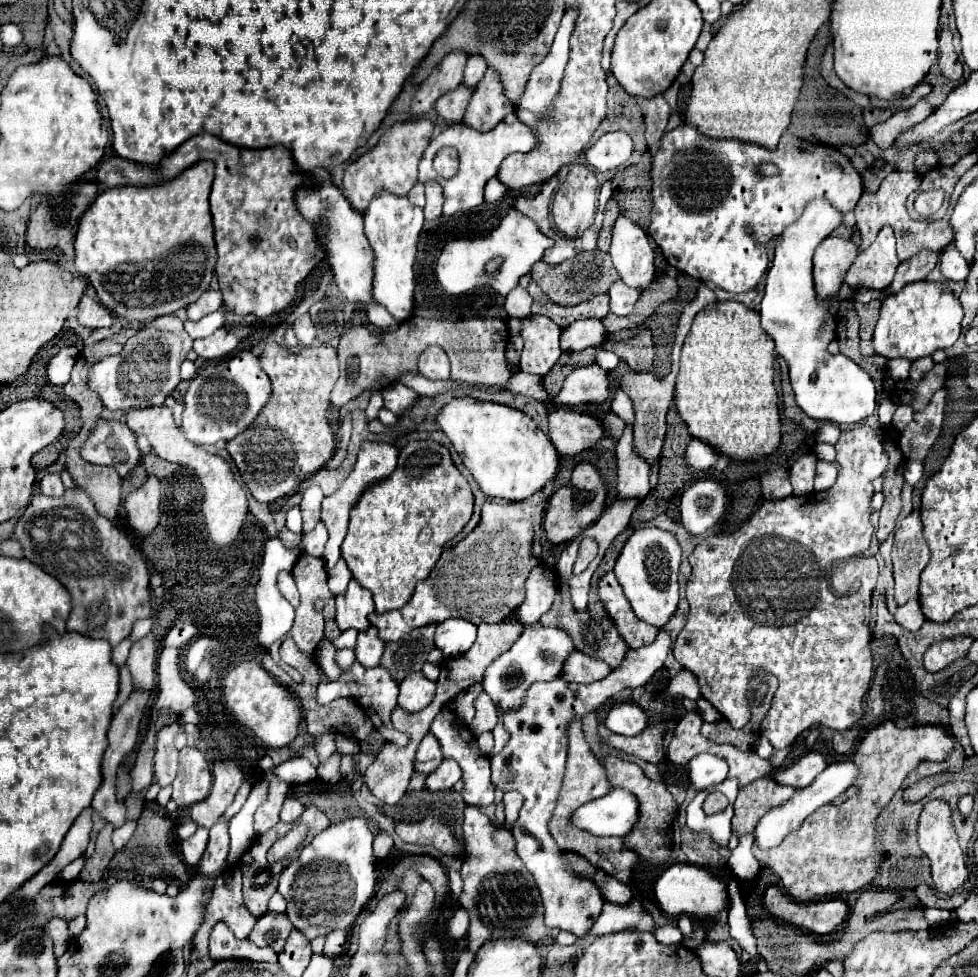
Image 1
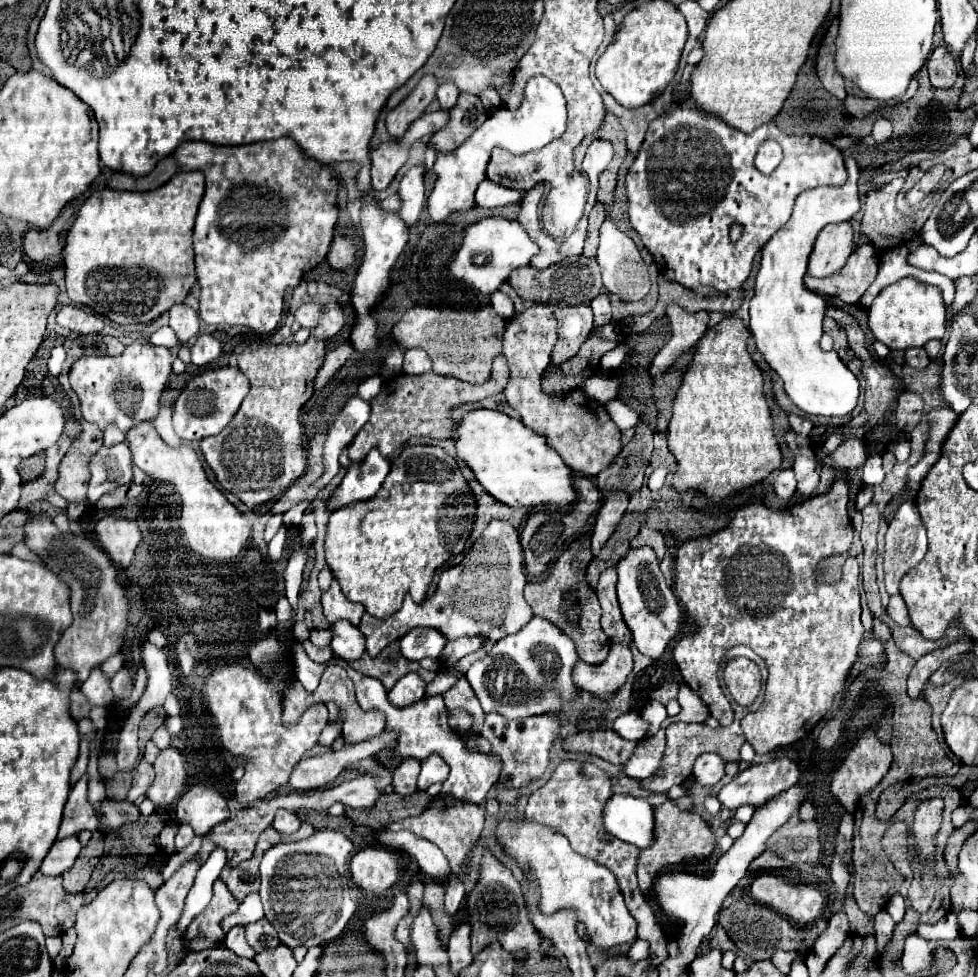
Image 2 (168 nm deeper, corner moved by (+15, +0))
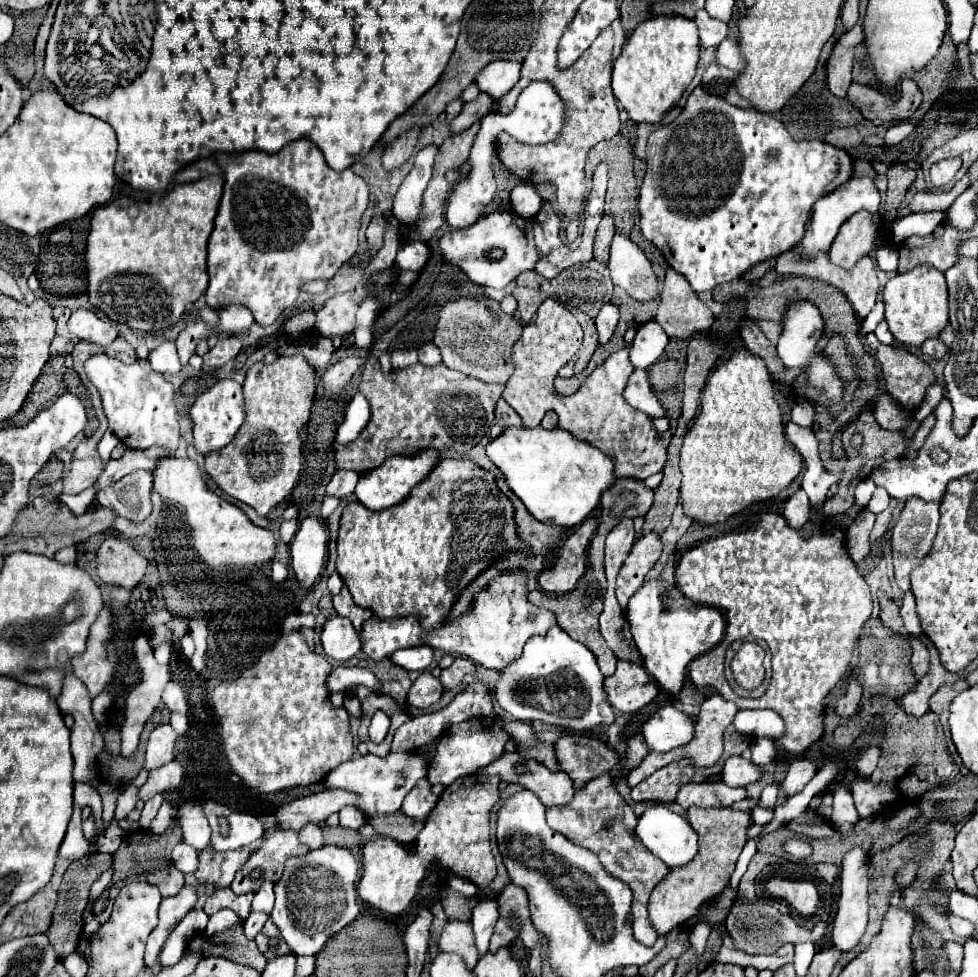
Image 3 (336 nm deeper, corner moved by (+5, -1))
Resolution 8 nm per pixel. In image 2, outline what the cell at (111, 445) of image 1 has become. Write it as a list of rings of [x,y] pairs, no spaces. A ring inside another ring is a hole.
[[[117,443],[113,447],[101,447],[91,459],[91,483],[89,483],[89,503],[97,503],[99,497],[121,483],[133,479],[131,473],[131,453],[127,443]]]

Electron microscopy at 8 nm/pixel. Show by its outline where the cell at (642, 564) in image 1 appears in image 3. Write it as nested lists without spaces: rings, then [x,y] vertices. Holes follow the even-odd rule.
[[[649,580],[635,592],[635,596],[631,596],[627,620],[631,624],[635,646],[645,658],[647,672],[673,696],[679,694],[685,682],[689,662],[715,648],[725,632],[725,618],[717,608],[697,606],[687,600],[677,586],[671,586],[665,580]]]

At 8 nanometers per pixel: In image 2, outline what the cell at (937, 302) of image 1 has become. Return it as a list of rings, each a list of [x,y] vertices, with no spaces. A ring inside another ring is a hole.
[[[911,277],[885,287],[869,307],[869,331],[891,351],[907,351],[913,347],[923,347],[931,339],[943,339],[945,321],[947,315],[941,291]]]

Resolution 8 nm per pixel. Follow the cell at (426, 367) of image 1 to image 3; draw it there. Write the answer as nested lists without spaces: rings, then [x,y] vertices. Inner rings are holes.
[[[433,342],[421,346],[421,350],[419,350],[419,362],[425,364],[425,366],[435,366],[435,364],[439,364],[439,362],[441,362],[441,352],[439,352],[439,348],[437,348]]]

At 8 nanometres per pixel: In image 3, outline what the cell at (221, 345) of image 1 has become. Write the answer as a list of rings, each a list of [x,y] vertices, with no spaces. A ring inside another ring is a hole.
[[[235,336],[223,338],[223,340],[219,340],[219,342],[203,356],[203,362],[205,362],[205,366],[209,366],[209,368],[219,368],[219,366],[227,364],[229,360],[233,360],[233,358],[239,354],[239,350],[241,350],[241,342],[239,342]]]

